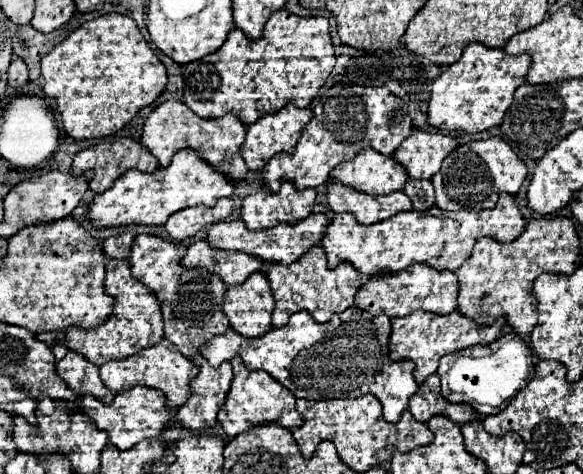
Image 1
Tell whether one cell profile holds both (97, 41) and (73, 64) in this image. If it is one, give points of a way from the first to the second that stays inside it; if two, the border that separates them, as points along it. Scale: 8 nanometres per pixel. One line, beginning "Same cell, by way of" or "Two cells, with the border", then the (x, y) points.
Same cell, by way of (84, 54)

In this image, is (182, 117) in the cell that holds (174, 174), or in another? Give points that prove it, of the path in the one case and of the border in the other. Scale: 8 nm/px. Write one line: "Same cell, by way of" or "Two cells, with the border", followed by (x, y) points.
Two cells, with the border (159, 167), (169, 166), (176, 152), (191, 148), (199, 151), (216, 170), (230, 176), (233, 183), (237, 183)

